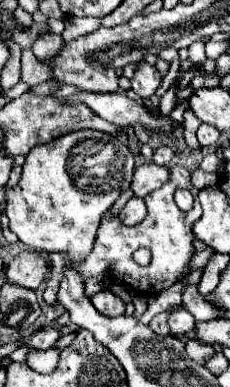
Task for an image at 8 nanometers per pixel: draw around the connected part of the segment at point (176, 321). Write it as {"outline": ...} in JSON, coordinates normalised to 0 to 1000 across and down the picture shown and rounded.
{"outline":[[[778,801],[778,806],[743,806],[726,837],[743,848],[743,863],[796,863],[796,858],[830,858],[839,853],[848,822],[813,801]]]}

